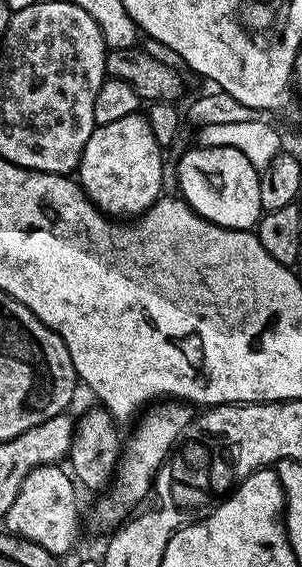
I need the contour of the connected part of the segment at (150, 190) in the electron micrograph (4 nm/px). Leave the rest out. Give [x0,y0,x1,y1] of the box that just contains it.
[75,113,163,217]

